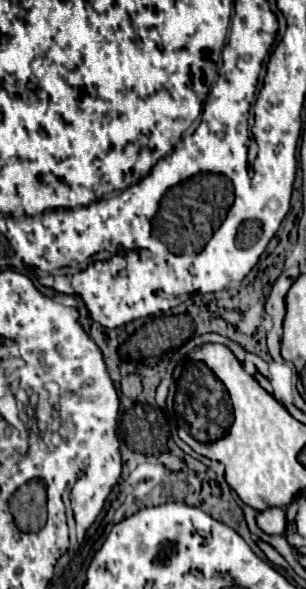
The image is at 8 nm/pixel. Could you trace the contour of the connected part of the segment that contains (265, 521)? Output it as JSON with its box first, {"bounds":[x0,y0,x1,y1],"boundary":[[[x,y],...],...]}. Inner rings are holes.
{"bounds":[256,508,288,536],"boundary":[[[268,508],[268,510],[260,512],[256,516],[256,522],[266,534],[282,534],[282,536],[286,534],[288,520],[286,520],[286,514],[280,508]]]}

